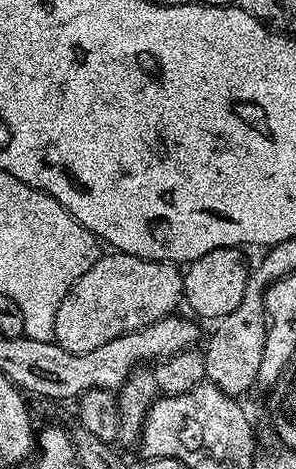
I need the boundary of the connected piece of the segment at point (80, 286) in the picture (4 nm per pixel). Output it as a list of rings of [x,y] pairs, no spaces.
[[[124,251],[100,254],[97,265],[93,265],[93,269],[89,269],[89,273],[78,279],[69,293],[65,293],[57,309],[54,342],[69,353],[89,353],[117,337],[153,325],[153,321],[161,321],[176,310],[175,306],[180,306],[182,298],[183,271],[176,264],[133,257]]]

